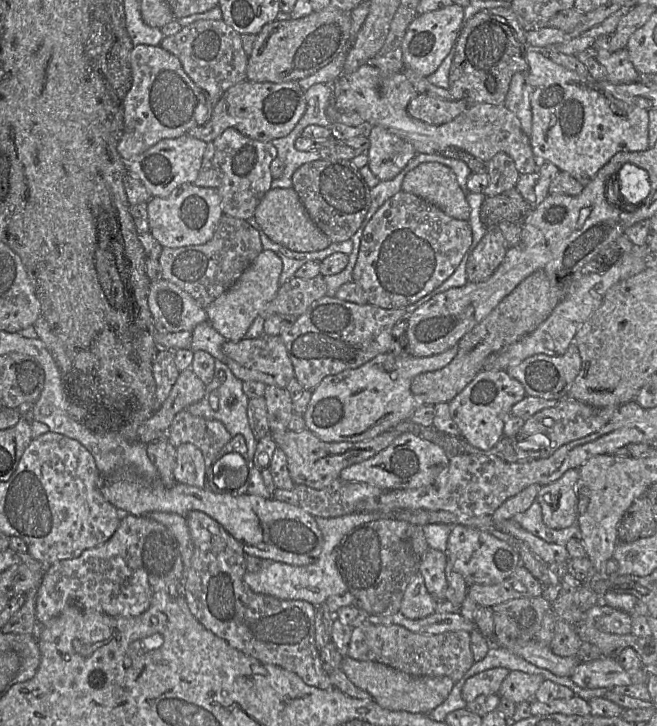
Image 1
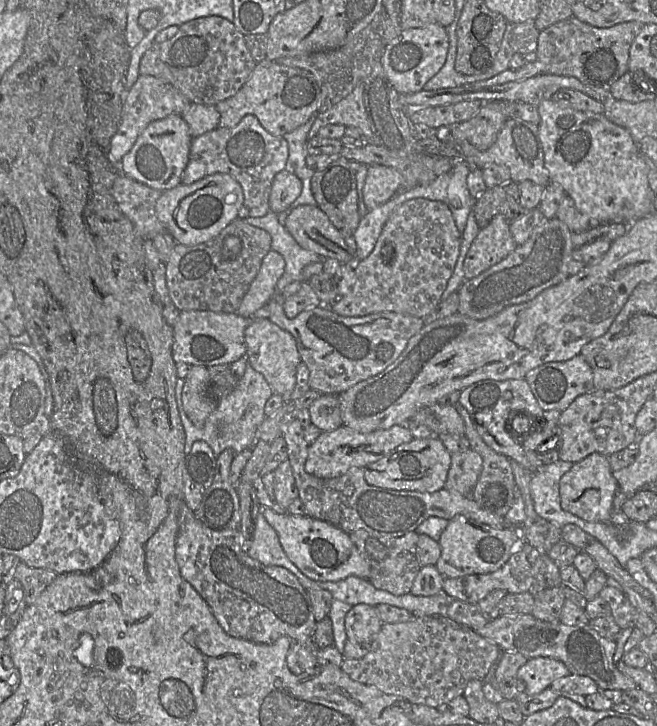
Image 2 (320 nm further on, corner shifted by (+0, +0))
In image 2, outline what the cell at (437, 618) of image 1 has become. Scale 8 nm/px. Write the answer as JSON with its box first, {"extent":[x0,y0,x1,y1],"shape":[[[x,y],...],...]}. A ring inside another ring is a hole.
{"extent":[472,614,638,691],"shape":[[[517,614],[490,619],[485,626],[472,630],[494,642],[502,651],[520,653],[527,659],[550,657],[559,660],[566,665],[570,674],[594,680],[600,691],[638,688],[633,679],[620,672],[613,662],[616,641],[600,636],[588,623],[568,626],[562,622],[542,621],[532,614]]]}

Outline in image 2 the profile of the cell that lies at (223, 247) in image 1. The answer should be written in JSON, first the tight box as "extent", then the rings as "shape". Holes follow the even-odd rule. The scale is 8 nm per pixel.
{"extent":[165,218,270,313],"shape":[[[239,218],[234,219],[216,237],[202,244],[186,246],[176,243],[169,260],[165,263],[166,282],[171,301],[180,311],[236,313],[250,284],[258,274],[263,258],[270,250],[270,234]]]}

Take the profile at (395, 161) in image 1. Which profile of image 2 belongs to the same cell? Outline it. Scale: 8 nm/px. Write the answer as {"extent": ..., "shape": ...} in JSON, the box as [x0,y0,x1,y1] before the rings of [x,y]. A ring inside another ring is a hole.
{"extent":[363,165,402,211],"shape":[[[384,165],[368,166],[363,187],[364,203],[369,211],[384,204],[400,192],[402,175]]]}

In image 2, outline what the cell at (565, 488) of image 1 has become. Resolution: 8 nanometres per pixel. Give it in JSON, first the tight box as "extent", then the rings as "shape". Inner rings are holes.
{"extent":[559,453,618,522],"shape":[[[593,453],[573,464],[559,482],[561,508],[587,522],[609,522],[613,516],[613,500],[618,484],[613,477],[609,456]]]}

